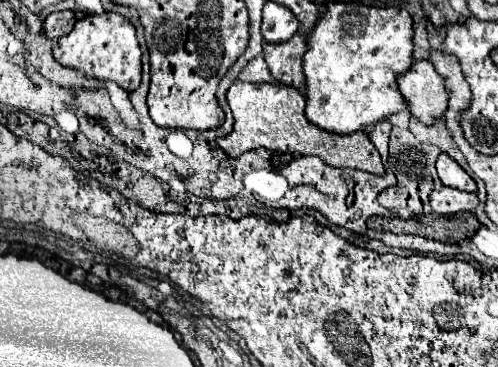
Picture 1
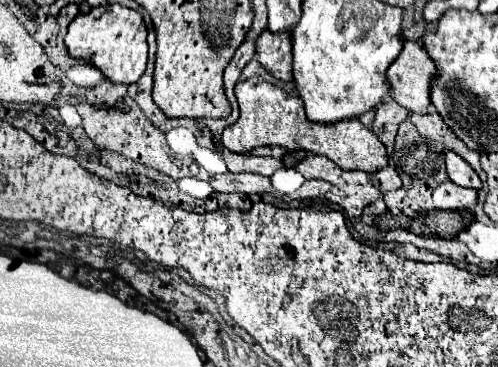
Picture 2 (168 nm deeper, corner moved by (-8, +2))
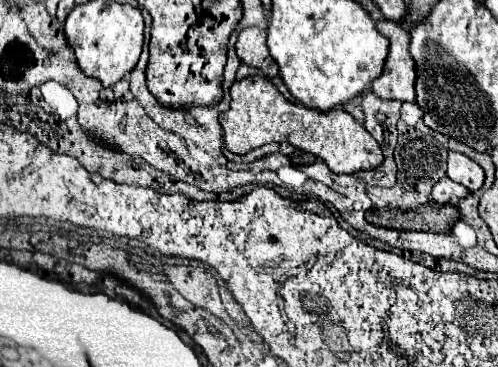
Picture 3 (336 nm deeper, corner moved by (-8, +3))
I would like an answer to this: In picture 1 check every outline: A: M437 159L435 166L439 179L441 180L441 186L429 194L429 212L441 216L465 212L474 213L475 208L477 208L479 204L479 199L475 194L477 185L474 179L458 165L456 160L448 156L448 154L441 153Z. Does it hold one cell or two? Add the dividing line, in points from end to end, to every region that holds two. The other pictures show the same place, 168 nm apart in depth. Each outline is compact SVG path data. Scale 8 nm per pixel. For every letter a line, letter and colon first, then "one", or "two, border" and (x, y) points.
A: two, border (441, 185), (448, 185), (474, 193)

